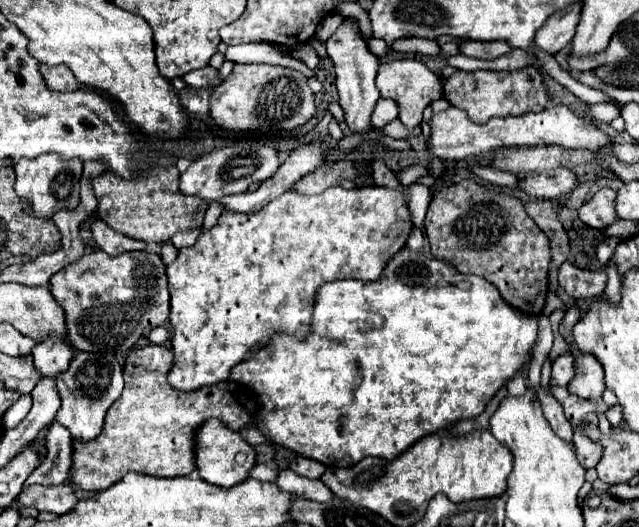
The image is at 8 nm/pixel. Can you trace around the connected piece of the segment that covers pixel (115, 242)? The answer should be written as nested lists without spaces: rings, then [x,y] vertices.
[[[95,220],[91,224],[91,238],[95,240],[95,246],[111,256],[121,254],[121,252],[131,252],[131,250],[143,250],[145,242],[127,238],[119,232],[113,232],[111,228],[107,228],[107,224],[103,220]]]

